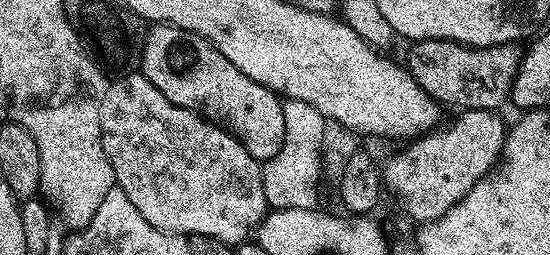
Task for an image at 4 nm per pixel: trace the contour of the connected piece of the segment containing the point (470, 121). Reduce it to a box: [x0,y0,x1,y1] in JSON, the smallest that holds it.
[382,110,506,224]

